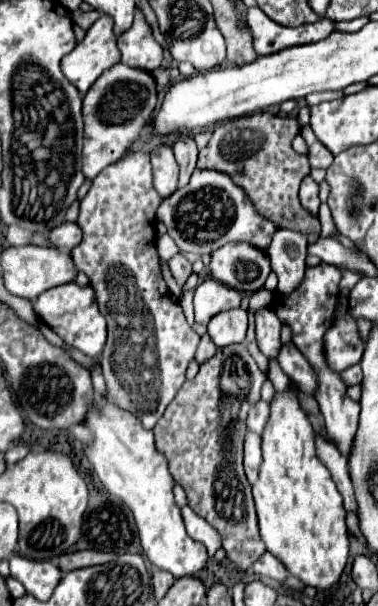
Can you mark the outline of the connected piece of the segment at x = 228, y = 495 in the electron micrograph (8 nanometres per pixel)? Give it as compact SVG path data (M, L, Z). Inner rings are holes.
M236 343L230 347L220 347L214 357L200 365L200 371L194 379L184 381L178 395L166 407L164 415L154 427L154 439L158 451L166 455L170 473L174 481L178 481L188 497L188 505L196 515L206 519L222 537L222 549L226 551L226 559L232 561L240 569L250 569L252 563L266 551L260 533L258 519L252 499L252 487L242 469L242 447L246 435L246 415L248 409L260 399L260 387L266 375L258 369L252 359L248 347L244 343Z

